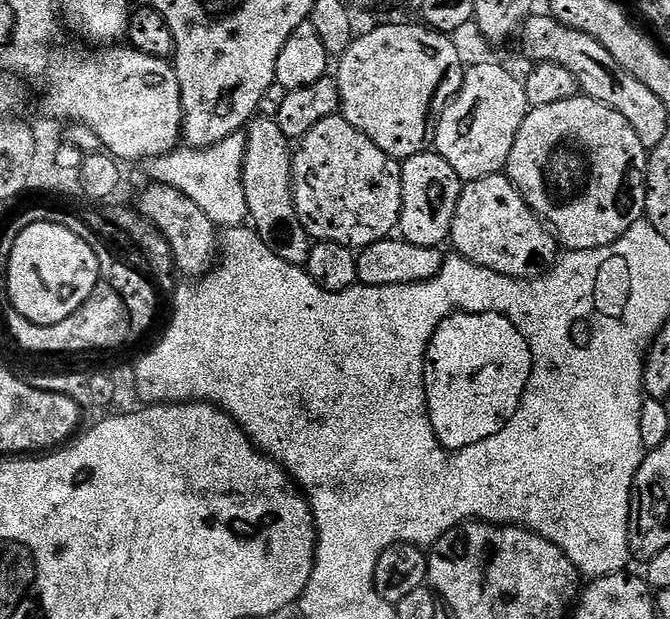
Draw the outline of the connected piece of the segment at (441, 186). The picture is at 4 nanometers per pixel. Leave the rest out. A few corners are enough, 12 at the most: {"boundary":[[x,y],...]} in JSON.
{"boundary":[[434,150],[399,169],[398,232],[414,247],[452,235],[462,181]]}

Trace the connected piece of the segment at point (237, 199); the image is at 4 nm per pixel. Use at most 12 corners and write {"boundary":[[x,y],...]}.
{"boundary":[[238,131],[198,154],[184,192],[217,226],[245,223]]}

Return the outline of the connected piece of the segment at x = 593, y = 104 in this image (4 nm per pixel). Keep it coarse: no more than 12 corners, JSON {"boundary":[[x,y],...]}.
{"boundary":[[577,94],[533,107],[506,175],[578,252],[646,216],[650,152]]}

